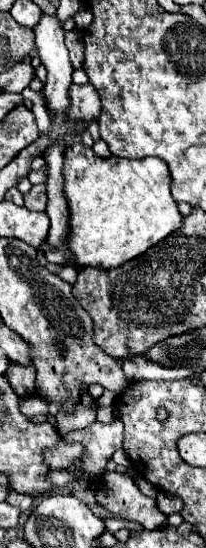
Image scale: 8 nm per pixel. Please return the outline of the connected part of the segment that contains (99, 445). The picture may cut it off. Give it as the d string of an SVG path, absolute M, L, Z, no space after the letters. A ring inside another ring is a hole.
M93 422L91 426L83 430L69 432L65 436L65 442L81 444L83 454L67 470L53 470L49 474L49 480L55 486L65 486L85 474L99 476L101 472L105 472L105 466L109 458L113 456L113 452L123 448L123 424L121 422L111 422L111 424Z

